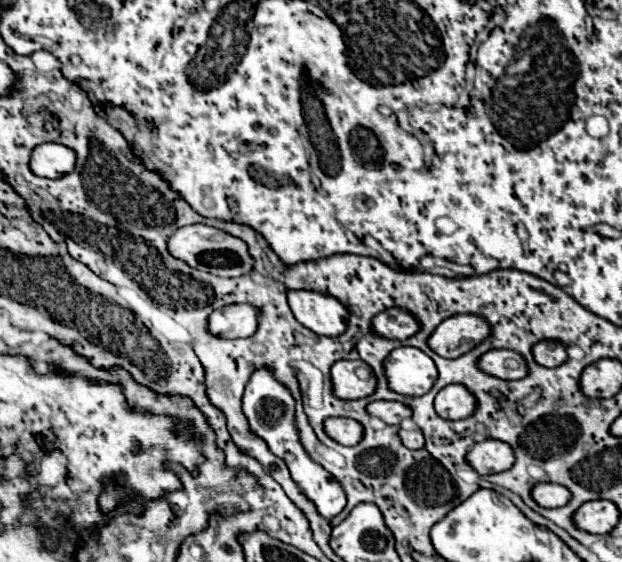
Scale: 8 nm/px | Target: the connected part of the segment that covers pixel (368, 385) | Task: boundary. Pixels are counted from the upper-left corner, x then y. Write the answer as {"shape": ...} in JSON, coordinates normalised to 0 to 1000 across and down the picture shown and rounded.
{"shape":[[[542,641],[532,651],[535,701],[542,708],[590,708],[603,698],[603,669],[584,641]]]}

